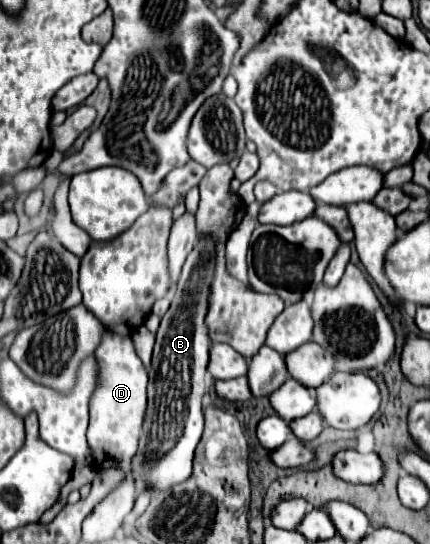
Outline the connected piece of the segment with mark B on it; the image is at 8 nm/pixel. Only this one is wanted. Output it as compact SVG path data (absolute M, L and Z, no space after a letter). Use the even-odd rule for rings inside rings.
M201 237L183 265L175 297L157 331L157 343L149 373L149 405L143 423L139 453L133 459L135 479L147 481L153 489L167 489L175 483L185 481L191 475L193 451L203 433L201 399L207 393L205 371L211 345L205 327L205 313L213 271L215 243L211 237Z

